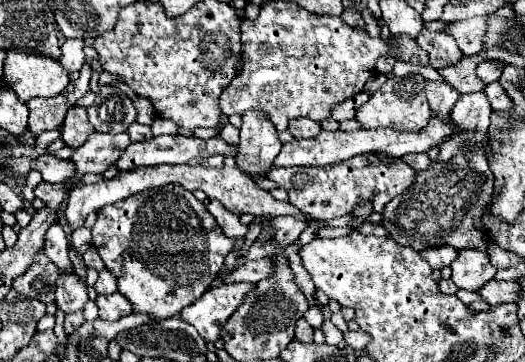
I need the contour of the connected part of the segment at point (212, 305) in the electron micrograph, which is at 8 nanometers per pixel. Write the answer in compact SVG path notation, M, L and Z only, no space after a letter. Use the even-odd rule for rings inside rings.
M248 282L212 286L194 304L186 306L180 312L180 318L192 324L206 342L216 342L220 338L222 324L234 314L244 300L244 294L252 288L254 284Z

